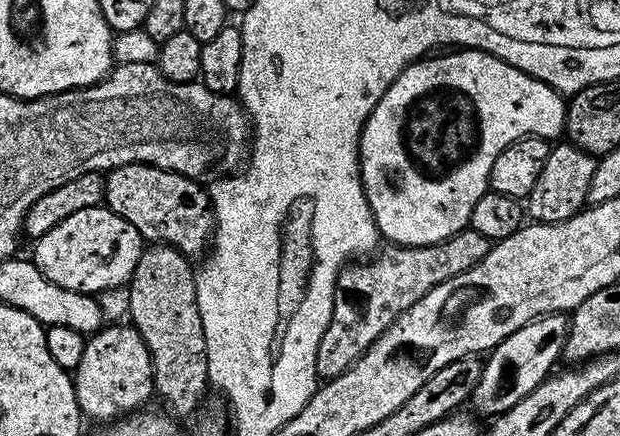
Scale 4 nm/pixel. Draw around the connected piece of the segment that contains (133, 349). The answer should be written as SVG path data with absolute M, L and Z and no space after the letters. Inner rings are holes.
M106 324L92 334L83 347L83 359L79 359L79 367L72 370L77 402L86 418L113 419L140 410L144 406L141 404L149 396L154 396L153 364L147 343L143 343L139 331L132 324L124 324Z

